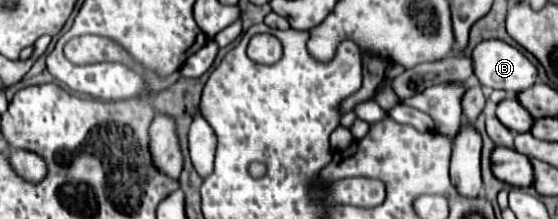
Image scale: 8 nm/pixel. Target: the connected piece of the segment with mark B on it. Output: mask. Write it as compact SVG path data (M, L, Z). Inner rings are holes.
M483 41L473 49L473 69L483 87L517 95L537 81L537 67L505 41Z

